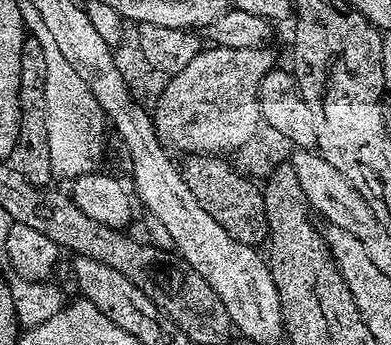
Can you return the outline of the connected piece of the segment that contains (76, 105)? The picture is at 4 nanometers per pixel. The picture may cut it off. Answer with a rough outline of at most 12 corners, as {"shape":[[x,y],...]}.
{"shape":[[44,41],[55,178],[92,173],[109,121],[57,44]]}

